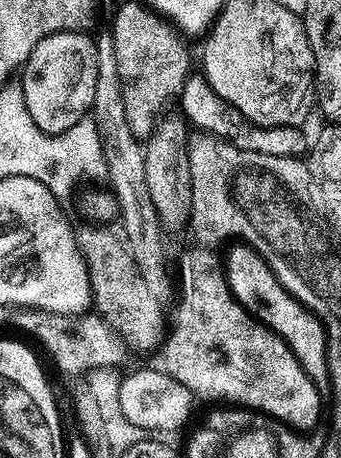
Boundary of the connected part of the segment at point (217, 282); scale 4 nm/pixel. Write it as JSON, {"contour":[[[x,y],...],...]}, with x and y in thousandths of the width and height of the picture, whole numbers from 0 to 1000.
{"contour":[[[578,533],[560,535],[560,546],[545,546],[534,555],[534,566],[522,572],[522,662],[510,668],[510,697],[496,697],[493,727],[484,731],[481,745],[449,766],[446,803],[457,812],[469,812],[481,821],[504,821],[510,830],[554,845],[560,854],[584,869],[642,869],[642,880],[683,882],[701,891],[718,891],[724,897],[760,895],[768,904],[795,904],[798,910],[815,913],[812,917],[824,928],[859,930],[877,943],[918,941],[918,930],[930,926],[933,910],[944,904],[944,884],[950,871],[933,860],[927,838],[903,821],[903,812],[886,801],[886,790],[868,786],[868,777],[853,769],[848,751],[830,742],[821,731],[804,721],[792,721],[771,703],[757,701],[754,694],[739,692],[724,677],[710,670],[692,653],[686,640],[674,633],[674,624],[663,616],[663,592],[654,574],[628,557],[625,544]]]}

